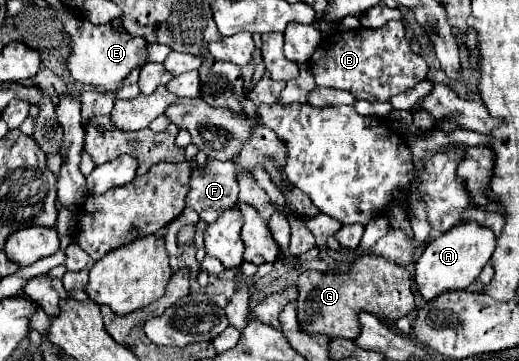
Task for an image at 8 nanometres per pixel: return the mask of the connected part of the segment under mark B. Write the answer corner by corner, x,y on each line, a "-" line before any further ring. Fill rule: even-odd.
390,20
380,28
358,28
326,36
310,62
318,86
348,90
356,100
368,102
388,102
392,96
408,92
426,80
428,74
426,60
410,50
406,28
400,20

